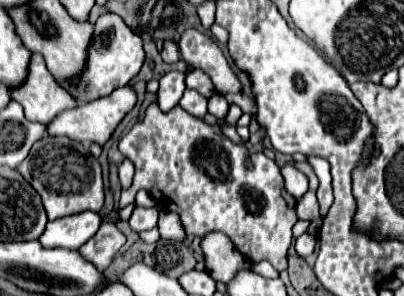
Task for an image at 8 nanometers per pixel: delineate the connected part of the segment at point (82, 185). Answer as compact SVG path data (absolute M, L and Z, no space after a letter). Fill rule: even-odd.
M42 137L32 145L28 157L18 165L22 177L40 193L48 221L76 215L82 211L100 213L104 205L104 179L102 167L96 157L92 157L88 145L76 143L64 137Z

